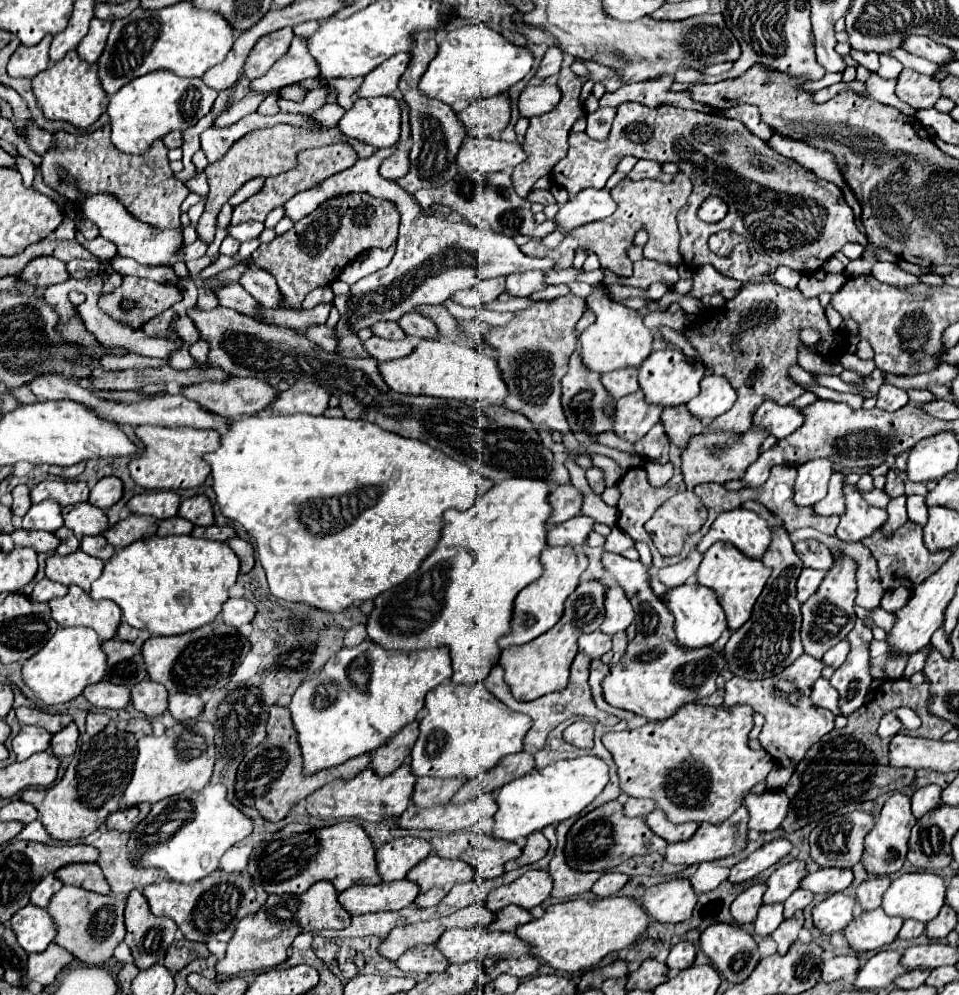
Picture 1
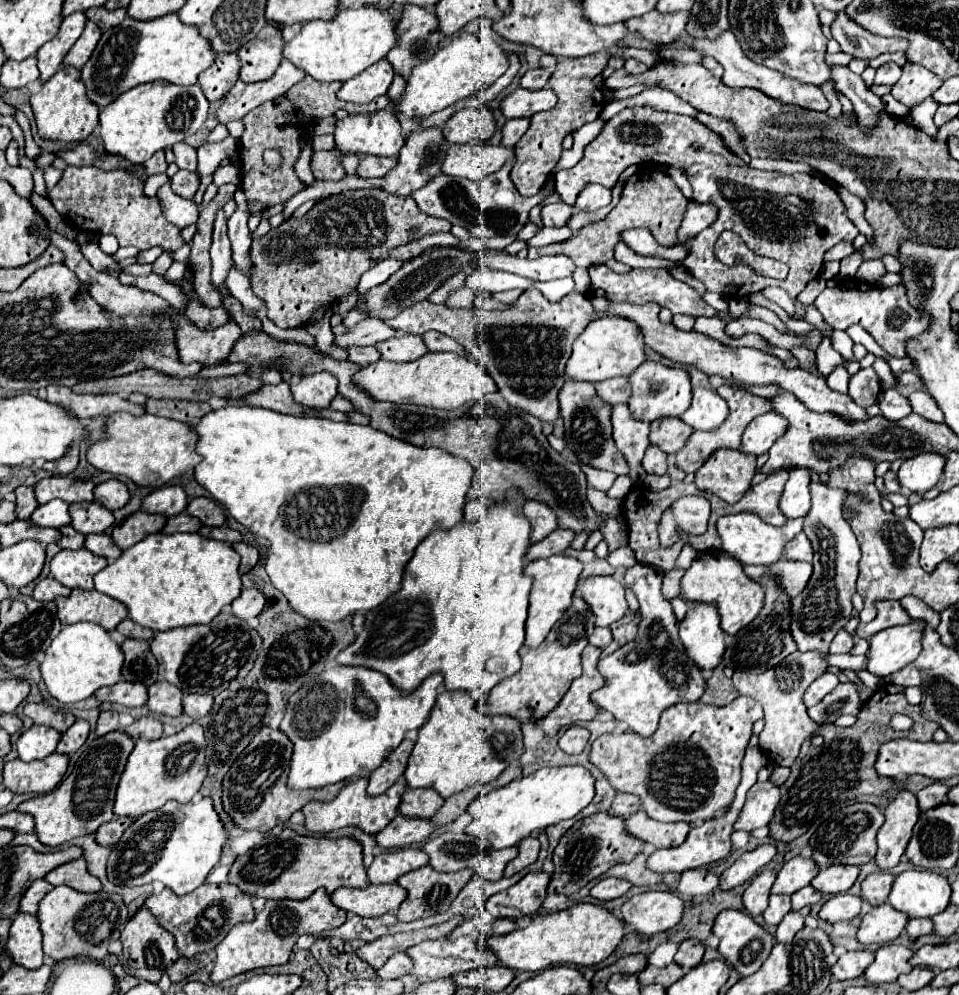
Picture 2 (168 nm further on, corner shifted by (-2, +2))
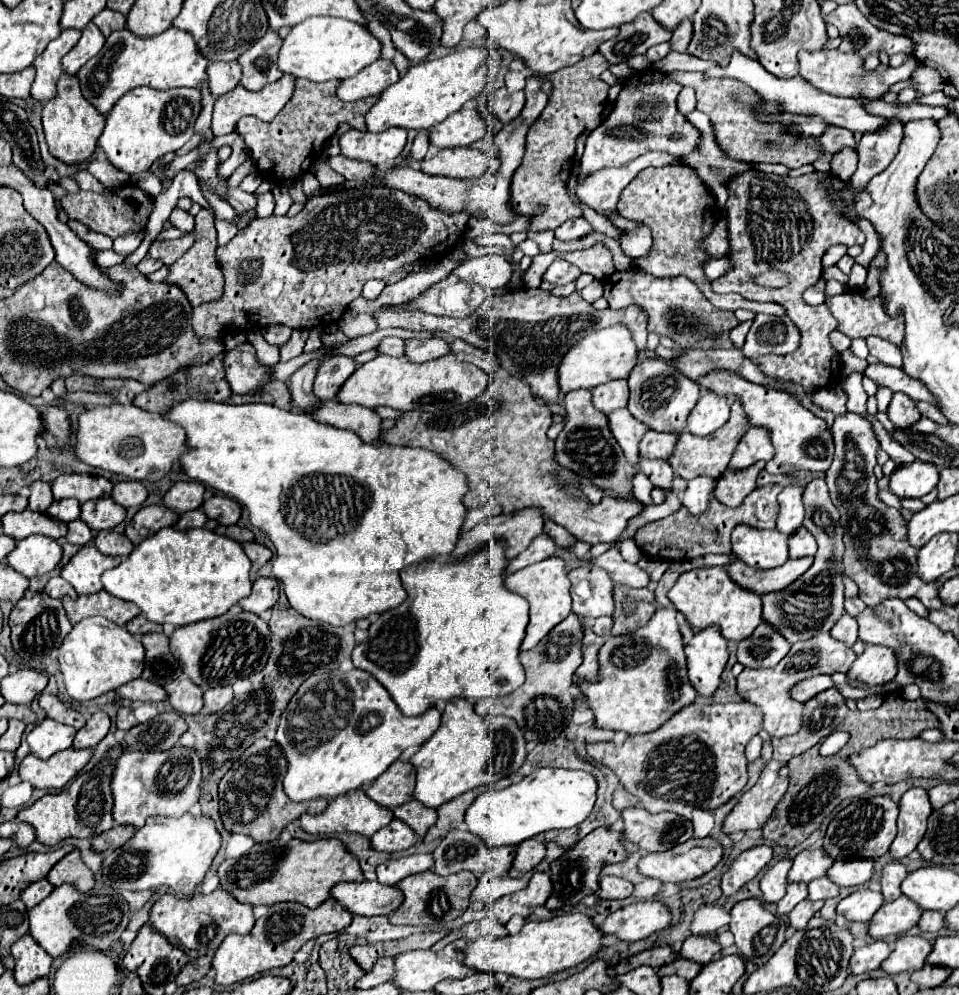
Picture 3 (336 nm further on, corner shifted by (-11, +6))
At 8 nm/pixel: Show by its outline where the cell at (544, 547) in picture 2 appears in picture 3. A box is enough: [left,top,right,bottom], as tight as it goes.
[506,533,556,575]

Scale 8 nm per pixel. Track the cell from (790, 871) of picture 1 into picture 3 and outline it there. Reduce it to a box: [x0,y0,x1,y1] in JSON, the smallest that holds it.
[788,849,834,883]

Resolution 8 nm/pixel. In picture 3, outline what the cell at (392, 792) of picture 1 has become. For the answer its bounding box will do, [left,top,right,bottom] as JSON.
[300,789,392,837]

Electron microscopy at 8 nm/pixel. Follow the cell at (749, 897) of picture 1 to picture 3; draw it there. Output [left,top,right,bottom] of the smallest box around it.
[760,859,792,903]

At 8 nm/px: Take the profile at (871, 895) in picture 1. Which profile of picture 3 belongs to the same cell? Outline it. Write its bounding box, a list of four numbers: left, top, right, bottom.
[882,861,908,901]

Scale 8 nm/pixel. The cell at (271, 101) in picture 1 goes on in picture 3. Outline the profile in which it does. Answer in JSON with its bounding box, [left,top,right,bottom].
[302,173,320,197]

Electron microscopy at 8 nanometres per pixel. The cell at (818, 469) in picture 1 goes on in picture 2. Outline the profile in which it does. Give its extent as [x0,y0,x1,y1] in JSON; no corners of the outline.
[779,469,811,519]

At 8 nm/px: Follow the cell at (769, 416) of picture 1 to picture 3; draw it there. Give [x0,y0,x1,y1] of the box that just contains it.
[728,429,774,471]

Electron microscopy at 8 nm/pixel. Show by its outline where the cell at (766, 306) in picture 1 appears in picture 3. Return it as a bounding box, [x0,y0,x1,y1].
[668,403,748,481]

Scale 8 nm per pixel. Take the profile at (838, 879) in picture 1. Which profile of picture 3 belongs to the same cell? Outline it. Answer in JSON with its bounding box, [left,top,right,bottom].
[828,859,872,887]

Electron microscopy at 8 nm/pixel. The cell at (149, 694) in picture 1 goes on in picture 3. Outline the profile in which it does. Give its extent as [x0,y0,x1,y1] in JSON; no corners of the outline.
[166,679,204,715]

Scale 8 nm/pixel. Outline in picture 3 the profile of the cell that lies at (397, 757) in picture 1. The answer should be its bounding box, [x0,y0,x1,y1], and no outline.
[366,761,416,809]

